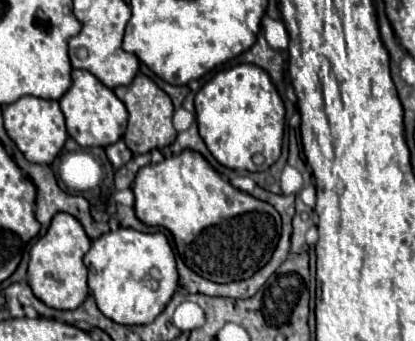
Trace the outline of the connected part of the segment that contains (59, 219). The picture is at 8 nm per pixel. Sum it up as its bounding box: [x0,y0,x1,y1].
[28,213,90,309]

